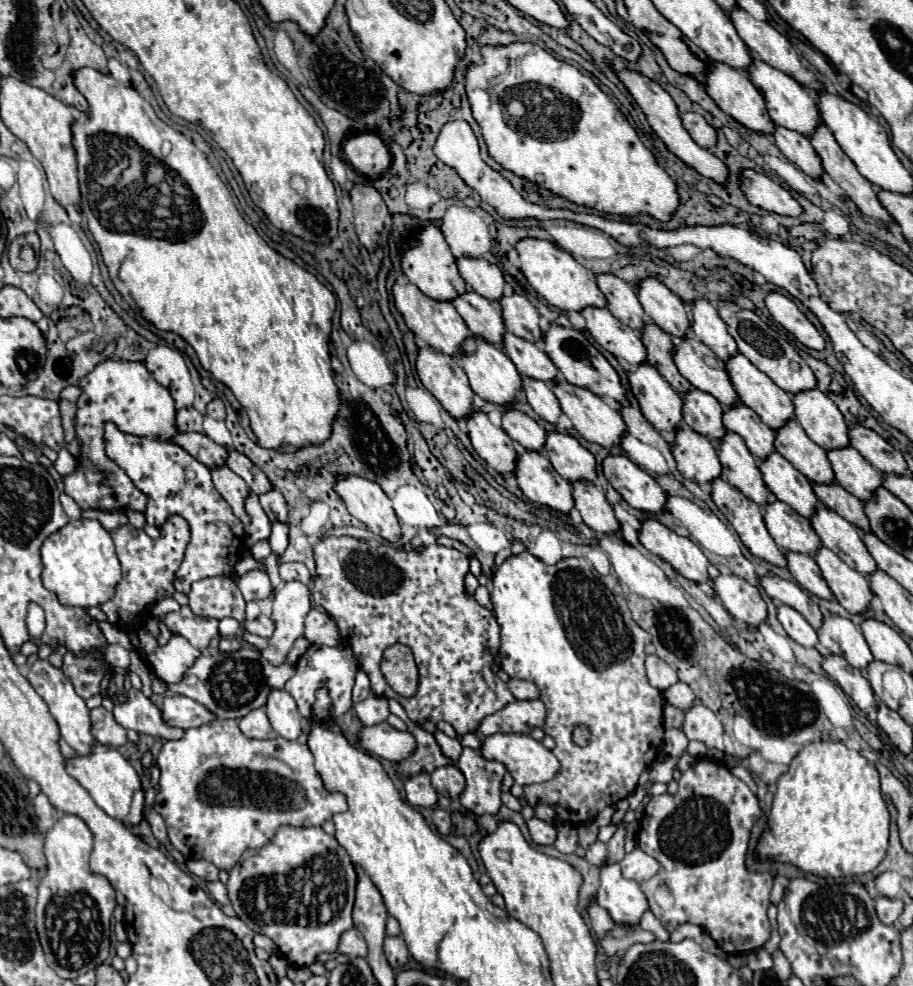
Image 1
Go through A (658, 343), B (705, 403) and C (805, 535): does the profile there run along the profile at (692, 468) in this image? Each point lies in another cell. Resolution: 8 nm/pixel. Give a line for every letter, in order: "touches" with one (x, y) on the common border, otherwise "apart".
A: apart
B: touches (699, 433)
C: apart

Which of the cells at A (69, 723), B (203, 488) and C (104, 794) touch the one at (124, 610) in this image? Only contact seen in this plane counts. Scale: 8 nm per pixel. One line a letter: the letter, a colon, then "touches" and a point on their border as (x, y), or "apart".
A: apart
B: touches (185, 547)
C: apart

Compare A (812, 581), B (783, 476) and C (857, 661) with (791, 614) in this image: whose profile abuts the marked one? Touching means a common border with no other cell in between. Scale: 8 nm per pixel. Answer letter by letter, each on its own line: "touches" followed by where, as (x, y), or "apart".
A: apart
B: apart
C: touches (817, 638)

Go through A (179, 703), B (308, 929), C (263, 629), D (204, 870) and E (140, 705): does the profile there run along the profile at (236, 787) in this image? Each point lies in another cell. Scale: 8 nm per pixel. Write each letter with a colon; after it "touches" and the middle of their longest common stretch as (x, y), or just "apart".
A: touches (201, 725)
B: touches (271, 838)
C: apart
D: touches (205, 860)
E: touches (176, 738)

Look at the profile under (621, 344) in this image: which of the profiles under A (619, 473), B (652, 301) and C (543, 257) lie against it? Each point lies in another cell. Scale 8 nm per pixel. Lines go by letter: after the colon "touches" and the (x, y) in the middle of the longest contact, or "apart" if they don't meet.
A: apart
B: apart
C: touches (593, 306)

